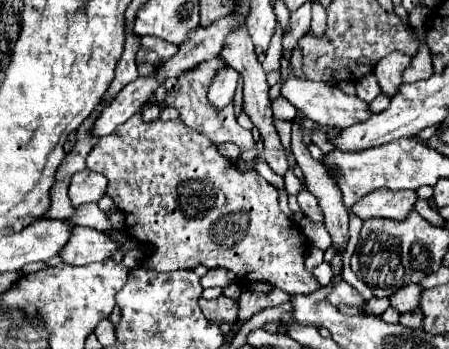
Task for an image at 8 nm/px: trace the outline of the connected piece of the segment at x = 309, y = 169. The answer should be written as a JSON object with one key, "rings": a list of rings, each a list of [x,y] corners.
{"rings":[[[293,123],[293,141],[291,141],[291,145],[293,145],[293,155],[295,155],[295,161],[297,161],[297,165],[301,167],[301,171],[303,171],[303,175],[305,175],[305,179],[307,179],[307,189],[319,199],[319,205],[321,205],[321,209],[323,209],[323,213],[325,213],[325,227],[327,227],[327,231],[329,231],[329,235],[331,235],[331,239],[333,239],[333,243],[331,243],[331,247],[335,247],[339,253],[333,257],[333,261],[331,261],[331,267],[333,267],[333,277],[339,277],[341,275],[341,271],[343,271],[343,255],[341,255],[341,251],[345,251],[345,247],[347,247],[347,243],[349,243],[349,211],[347,211],[347,207],[343,205],[343,195],[339,193],[339,187],[335,185],[335,181],[329,177],[329,173],[323,169],[323,165],[321,165],[321,161],[315,161],[311,155],[309,155],[309,151],[307,151],[307,145],[303,143],[303,139],[301,139],[301,125],[299,123]]]}

